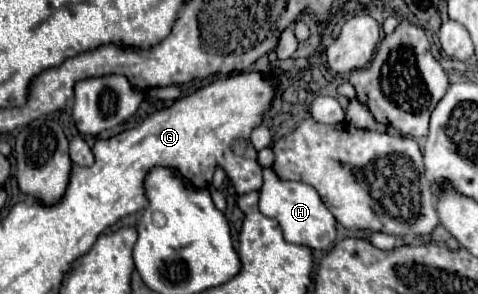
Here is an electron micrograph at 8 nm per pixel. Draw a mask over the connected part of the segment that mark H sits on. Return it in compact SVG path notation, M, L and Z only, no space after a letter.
M271 168L263 170L263 188L259 198L259 210L265 216L277 218L283 230L283 238L289 244L307 246L311 250L327 250L335 242L335 218L321 202L319 194L313 190L313 186L303 182L287 182L279 180L277 174Z

